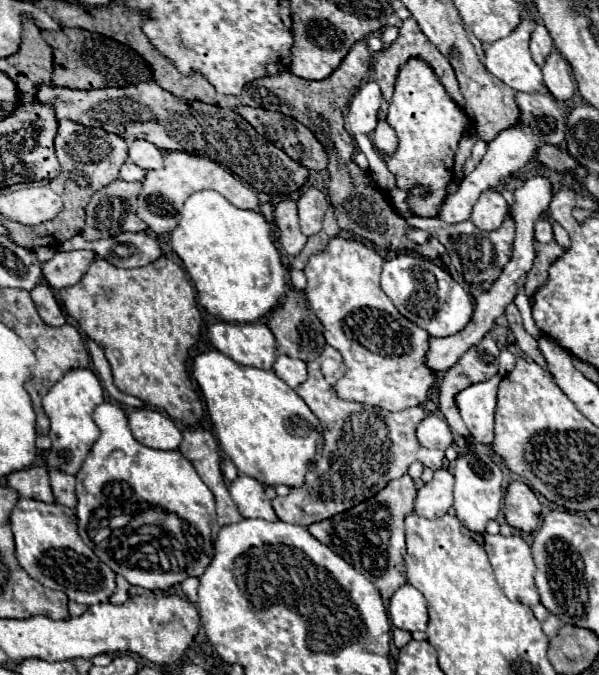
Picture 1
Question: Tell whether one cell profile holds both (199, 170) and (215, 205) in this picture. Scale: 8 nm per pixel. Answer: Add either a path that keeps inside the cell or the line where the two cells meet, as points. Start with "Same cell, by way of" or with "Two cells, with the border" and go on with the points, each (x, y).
Two cells, with the border (168, 237), (169, 233), (172, 233), (178, 225), (178, 217), (181, 215), (186, 200), (196, 192), (213, 190), (224, 196), (236, 208), (259, 211)

